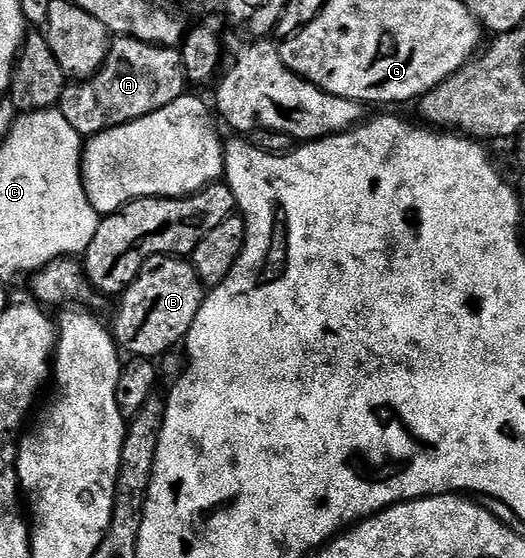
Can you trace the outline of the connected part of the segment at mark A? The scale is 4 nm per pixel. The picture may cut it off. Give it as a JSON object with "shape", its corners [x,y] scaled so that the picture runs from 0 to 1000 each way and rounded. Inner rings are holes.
{"shape":[[[221,65],[213,72],[211,91],[192,122],[164,145],[130,151],[114,172],[109,194],[124,206],[124,213],[131,213],[131,228],[139,228],[139,235],[147,235],[152,246],[168,249],[208,229],[246,222],[288,201],[305,199],[316,186],[349,170],[358,152],[349,99],[339,86],[286,81],[269,70]]]}

